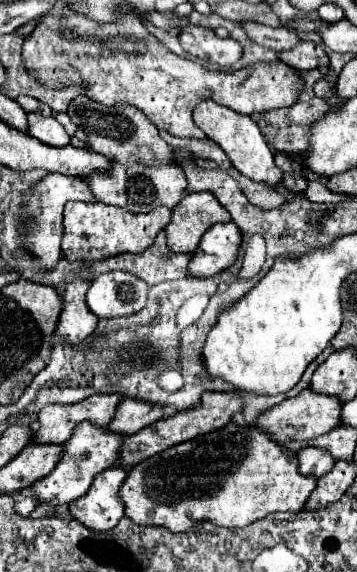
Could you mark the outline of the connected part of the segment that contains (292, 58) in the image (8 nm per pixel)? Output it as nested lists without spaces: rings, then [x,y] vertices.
[[[300,40],[294,48],[278,52],[278,58],[296,70],[312,70],[318,66],[328,66],[326,52],[308,40]]]

